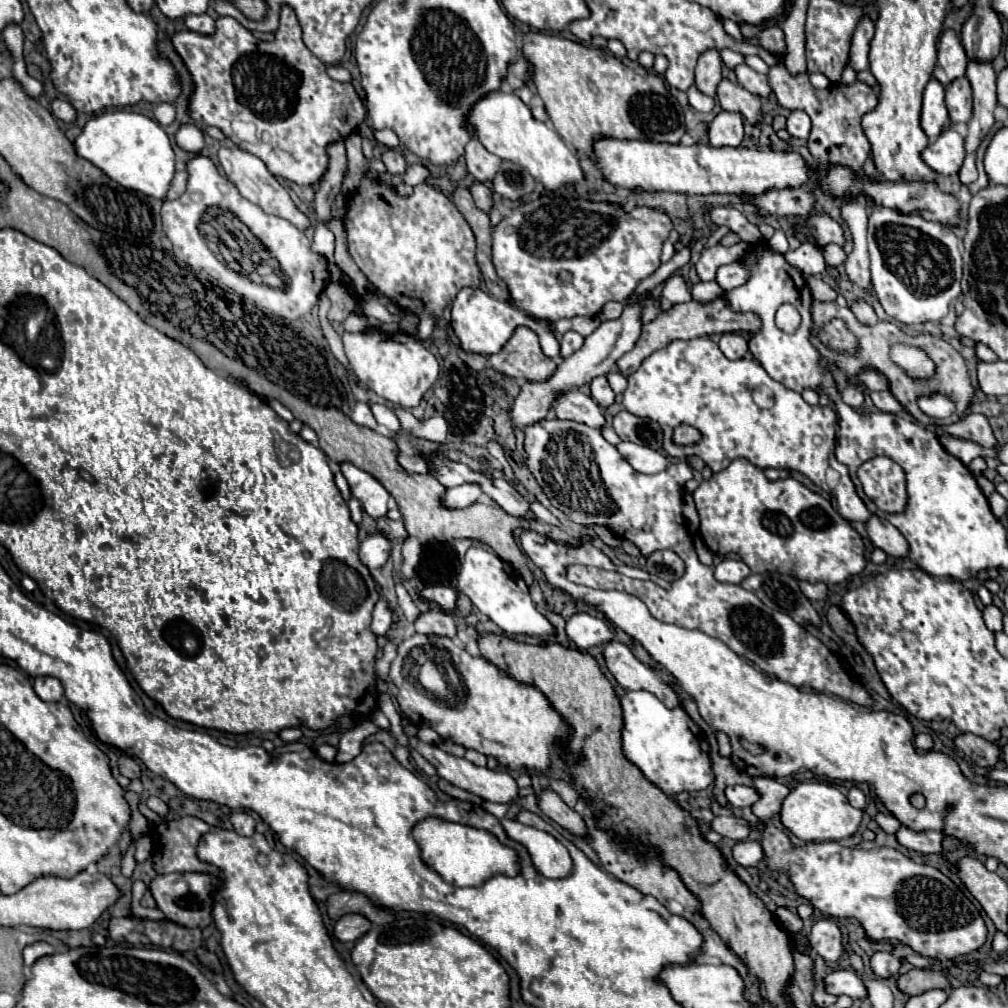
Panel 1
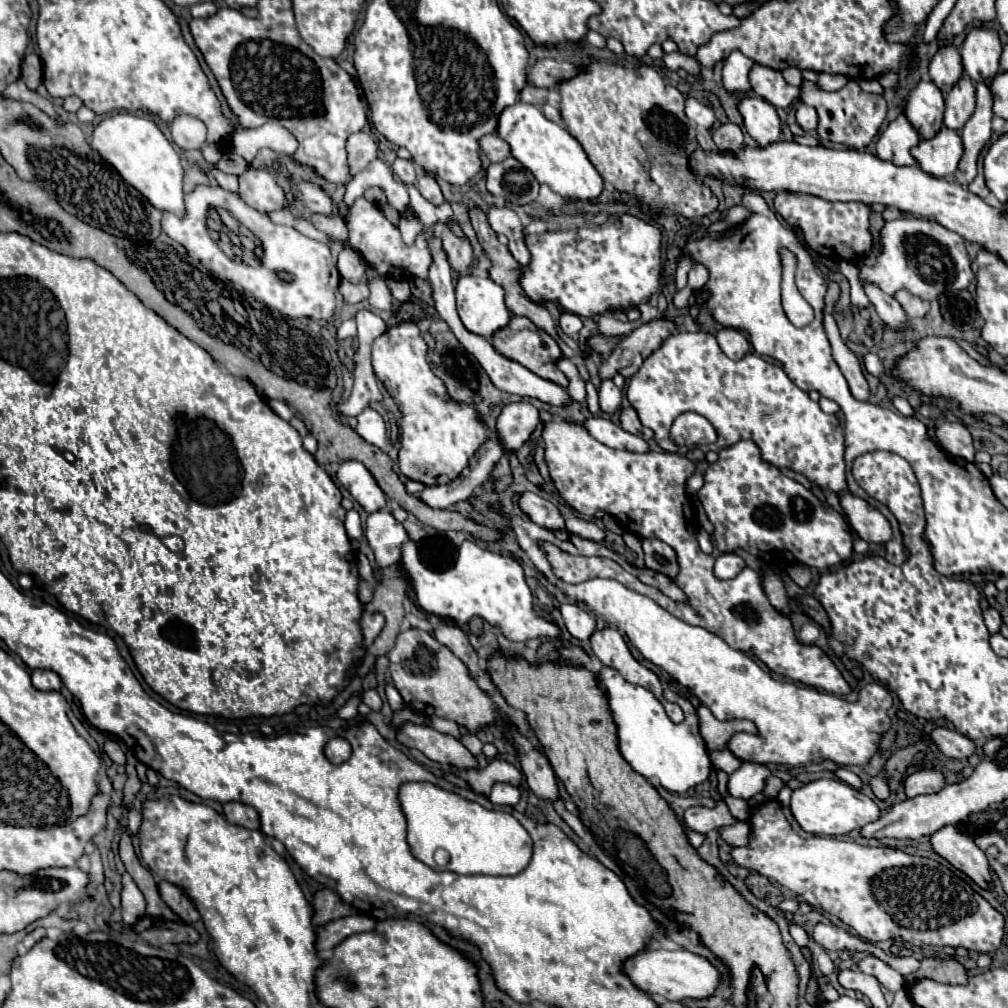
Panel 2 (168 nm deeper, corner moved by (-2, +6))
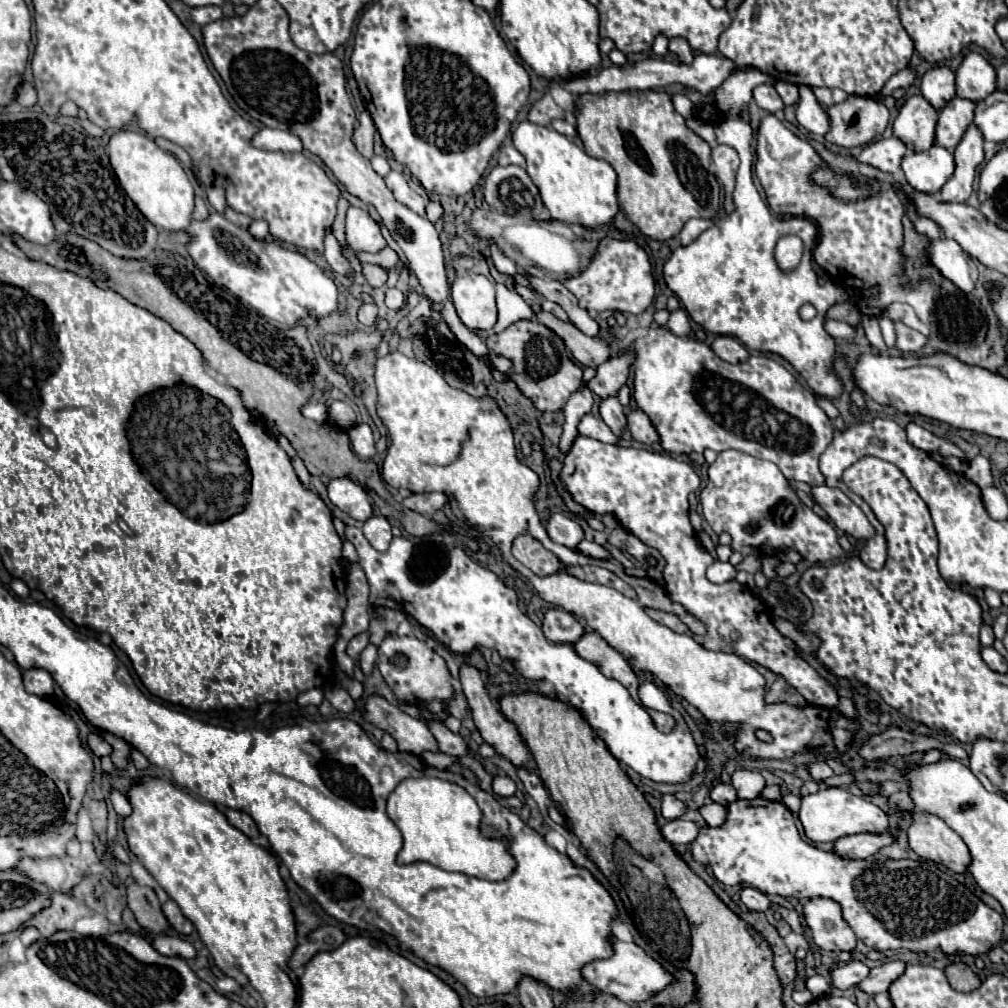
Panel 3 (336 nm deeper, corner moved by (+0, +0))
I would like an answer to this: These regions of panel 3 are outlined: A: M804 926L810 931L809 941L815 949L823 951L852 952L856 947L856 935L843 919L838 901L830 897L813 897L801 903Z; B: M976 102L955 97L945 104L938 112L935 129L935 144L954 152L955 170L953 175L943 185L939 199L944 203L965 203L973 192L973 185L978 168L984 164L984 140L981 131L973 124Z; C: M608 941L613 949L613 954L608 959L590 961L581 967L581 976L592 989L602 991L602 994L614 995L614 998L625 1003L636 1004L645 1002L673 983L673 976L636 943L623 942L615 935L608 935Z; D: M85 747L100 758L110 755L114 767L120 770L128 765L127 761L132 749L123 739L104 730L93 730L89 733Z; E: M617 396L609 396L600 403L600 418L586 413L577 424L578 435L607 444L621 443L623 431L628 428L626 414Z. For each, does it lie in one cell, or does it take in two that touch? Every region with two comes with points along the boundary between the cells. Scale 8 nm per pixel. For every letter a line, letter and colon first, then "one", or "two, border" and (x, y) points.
A: one
B: two, border (972, 123), (963, 133), (960, 141), (954, 147), (954, 151)
C: one
D: two, border (99, 731), (99, 735), (111, 747), (110, 754)
E: two, border (600, 418), (614, 434), (620, 437)

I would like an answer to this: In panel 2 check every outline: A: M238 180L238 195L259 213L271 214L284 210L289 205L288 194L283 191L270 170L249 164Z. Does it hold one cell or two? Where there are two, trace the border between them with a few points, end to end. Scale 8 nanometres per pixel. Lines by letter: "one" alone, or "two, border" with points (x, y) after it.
A: one

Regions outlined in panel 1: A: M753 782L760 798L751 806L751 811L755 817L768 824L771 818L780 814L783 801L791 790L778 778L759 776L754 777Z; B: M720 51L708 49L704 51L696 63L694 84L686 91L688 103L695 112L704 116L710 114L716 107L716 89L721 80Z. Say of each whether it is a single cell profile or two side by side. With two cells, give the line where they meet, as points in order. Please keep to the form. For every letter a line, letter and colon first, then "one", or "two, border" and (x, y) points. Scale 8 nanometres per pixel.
A: one
B: two, border (694, 83), (702, 92), (715, 98)

